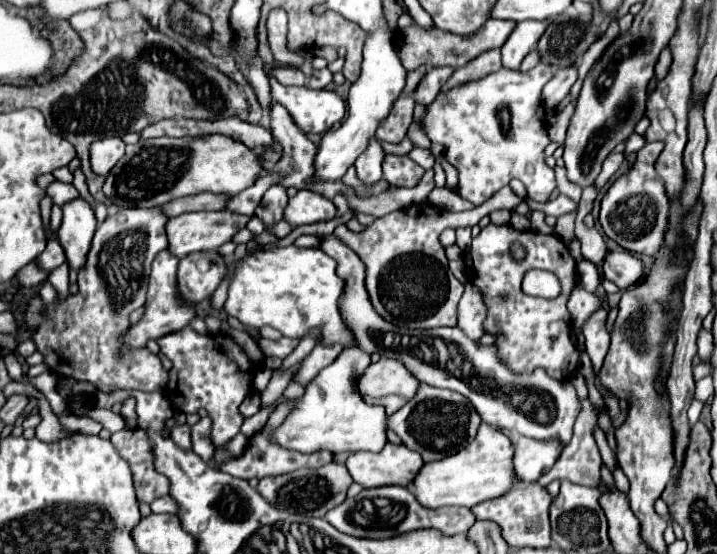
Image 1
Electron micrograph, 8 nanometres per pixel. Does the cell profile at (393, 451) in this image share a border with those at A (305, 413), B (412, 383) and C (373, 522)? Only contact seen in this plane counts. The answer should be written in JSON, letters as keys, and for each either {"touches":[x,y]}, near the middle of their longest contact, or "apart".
{"A":{"touches":[370,451]},"B":"apart","C":{"touches":[385,485]}}

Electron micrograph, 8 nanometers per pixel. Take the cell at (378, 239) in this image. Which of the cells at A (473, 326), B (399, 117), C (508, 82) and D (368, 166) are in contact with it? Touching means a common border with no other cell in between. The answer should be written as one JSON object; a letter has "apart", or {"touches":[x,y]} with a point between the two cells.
{"A":{"touches":[458,304]},"B":"apart","C":{"touches":[490,196]},"D":"apart"}

